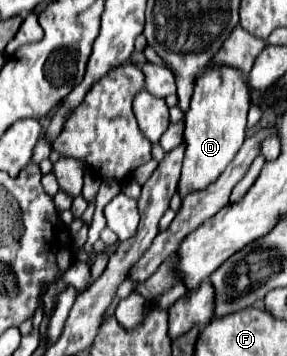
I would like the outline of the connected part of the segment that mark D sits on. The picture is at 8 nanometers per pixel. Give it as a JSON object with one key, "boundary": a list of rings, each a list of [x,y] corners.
{"boundary":[[[213,67],[195,81],[191,107],[185,113],[185,157],[179,179],[181,197],[207,189],[233,161],[245,141],[247,111],[249,93],[241,71],[233,67]]]}

